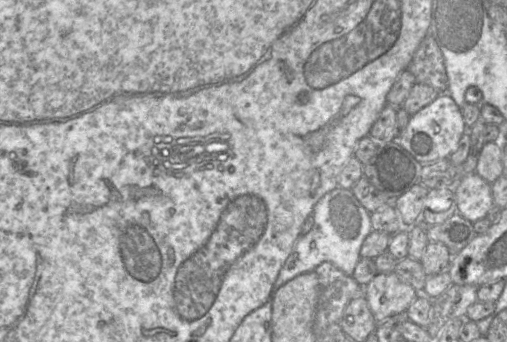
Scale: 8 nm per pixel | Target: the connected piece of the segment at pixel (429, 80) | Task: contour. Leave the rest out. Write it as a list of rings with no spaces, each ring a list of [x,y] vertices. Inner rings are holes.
[[[429,34],[422,40],[407,67],[416,83],[427,84],[440,93],[447,93],[448,77],[442,52]]]

